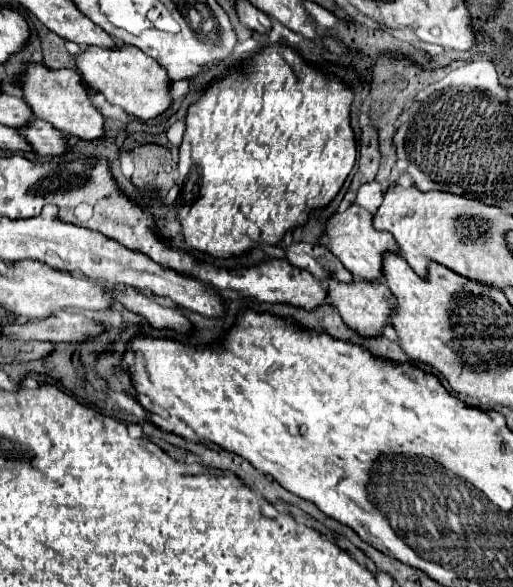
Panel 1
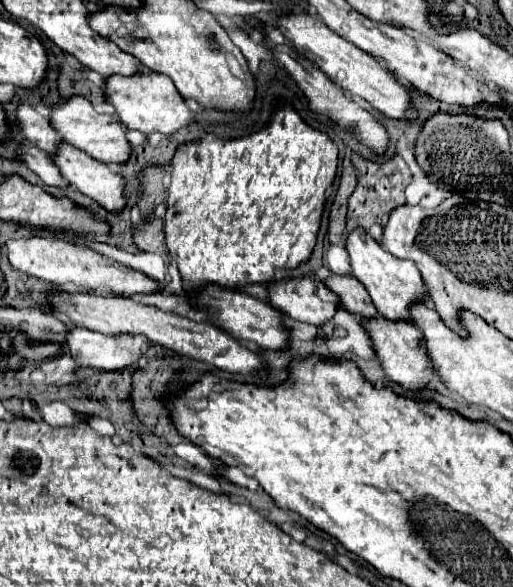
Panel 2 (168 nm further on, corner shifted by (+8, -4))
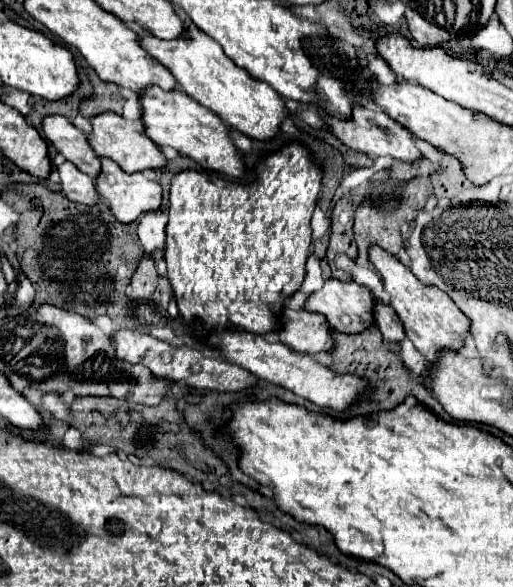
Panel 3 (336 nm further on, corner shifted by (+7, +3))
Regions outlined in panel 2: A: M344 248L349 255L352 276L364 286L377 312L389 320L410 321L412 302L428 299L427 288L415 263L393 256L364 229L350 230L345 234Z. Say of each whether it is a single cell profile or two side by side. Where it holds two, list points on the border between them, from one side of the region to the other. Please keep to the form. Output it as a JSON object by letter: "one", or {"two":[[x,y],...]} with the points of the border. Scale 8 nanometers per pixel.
{"A":"one"}

